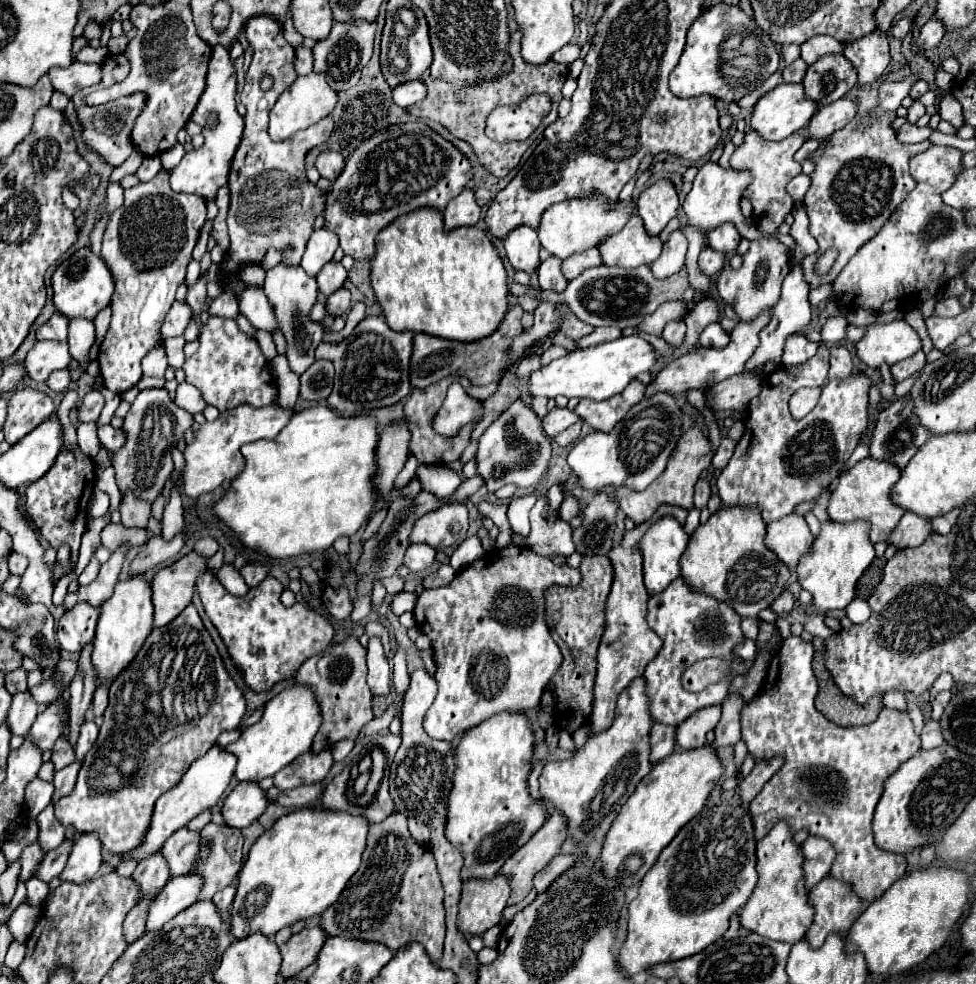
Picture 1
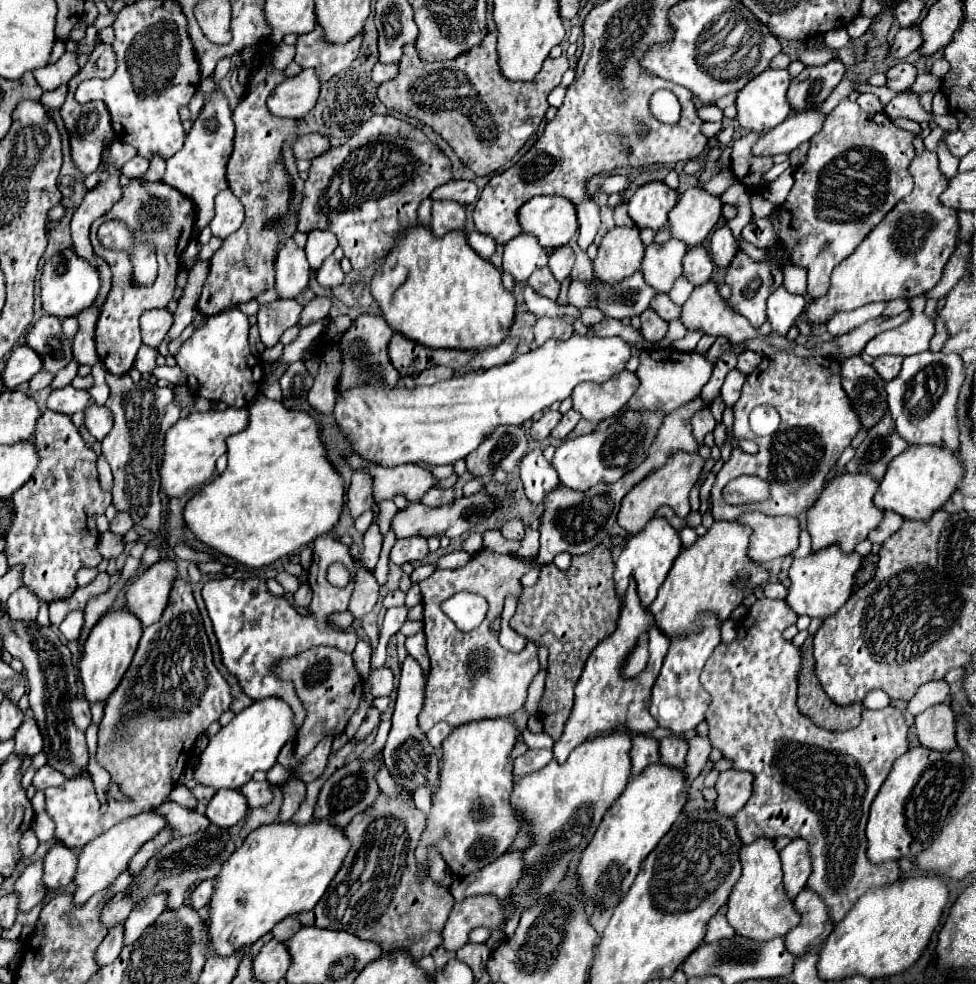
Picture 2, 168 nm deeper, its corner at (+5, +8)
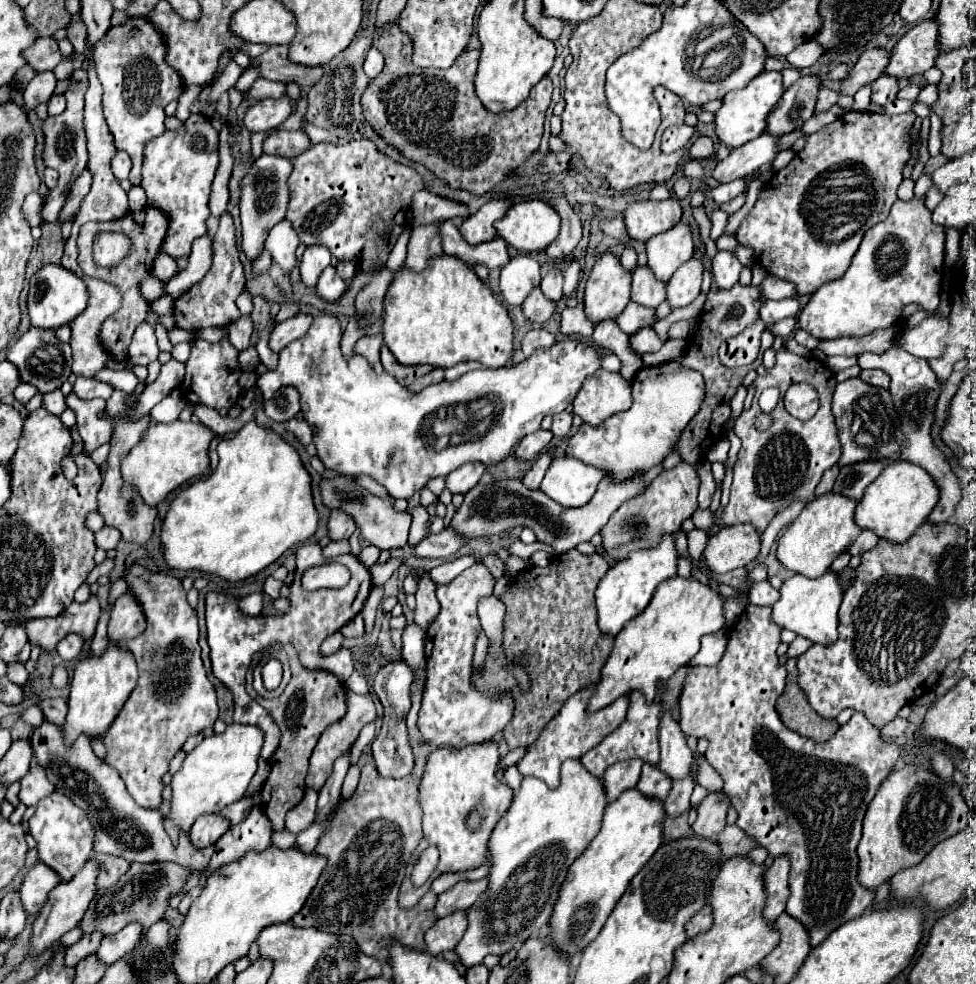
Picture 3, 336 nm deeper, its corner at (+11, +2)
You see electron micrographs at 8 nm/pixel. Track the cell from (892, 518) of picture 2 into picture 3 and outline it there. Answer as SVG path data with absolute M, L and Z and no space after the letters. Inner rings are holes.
M863 531L863 533L853 541L853 545L847 549L847 553L849 553L849 555L861 555L861 553L873 549L873 547L877 545L877 541L879 541L879 537L877 537L875 533Z

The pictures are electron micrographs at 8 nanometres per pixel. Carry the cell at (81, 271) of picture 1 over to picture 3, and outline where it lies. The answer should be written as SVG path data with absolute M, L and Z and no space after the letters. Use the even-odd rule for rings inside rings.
M45 265L29 279L27 309L29 309L31 327L57 329L61 325L67 325L85 309L87 299L89 299L89 293L77 275L63 269L61 265Z

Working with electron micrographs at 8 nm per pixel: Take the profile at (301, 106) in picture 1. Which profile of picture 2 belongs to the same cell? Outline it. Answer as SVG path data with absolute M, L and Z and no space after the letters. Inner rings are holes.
M303 69L299 75L279 83L267 99L267 107L275 117L305 117L319 97L321 81L313 69Z

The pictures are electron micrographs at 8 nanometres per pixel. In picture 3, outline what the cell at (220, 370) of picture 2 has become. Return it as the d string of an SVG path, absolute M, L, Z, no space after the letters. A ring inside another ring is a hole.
M227 337L219 343L209 343L205 339L193 341L191 357L187 361L187 375L181 385L187 399L191 403L201 403L201 405L207 405L213 409L231 409L235 405L237 397L241 395L241 387L237 383L237 379L241 375L237 355L239 355L239 351L229 343Z

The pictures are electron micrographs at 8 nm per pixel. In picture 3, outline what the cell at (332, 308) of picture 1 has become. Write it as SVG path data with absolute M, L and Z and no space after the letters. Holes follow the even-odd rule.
M297 313L295 317L275 325L275 329L271 331L271 337L269 337L269 349L273 353L279 353L283 347L287 347L291 341L299 339L311 325L313 317L311 315L305 315L305 313Z

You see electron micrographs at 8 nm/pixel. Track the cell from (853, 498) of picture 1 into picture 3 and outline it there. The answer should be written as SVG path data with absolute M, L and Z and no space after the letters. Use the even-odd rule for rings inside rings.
M827 493L821 497L815 497L801 515L787 527L787 531L781 535L779 545L777 545L777 559L779 563L793 571L807 575L811 579L821 577L829 565L847 551L847 547L855 541L855 537L861 533L861 529L853 521L853 511L857 507L855 499L837 495L837 493Z

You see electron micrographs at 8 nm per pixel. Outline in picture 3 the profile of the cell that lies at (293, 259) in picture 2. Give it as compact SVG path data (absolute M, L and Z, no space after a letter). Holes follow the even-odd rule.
M283 219L281 223L277 223L271 229L271 233L267 237L267 243L265 243L269 255L273 257L273 261L277 265L281 265L283 271L291 271L295 267L297 245L299 245L299 237L297 237L293 225L287 219Z

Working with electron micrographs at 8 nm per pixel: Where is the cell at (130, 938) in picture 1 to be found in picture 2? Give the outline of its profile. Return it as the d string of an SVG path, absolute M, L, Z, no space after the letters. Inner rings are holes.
M123 923L113 927L113 931L109 931L109 935L103 939L103 943L97 949L97 963L99 965L109 965L117 959L117 955L123 949L123 935L125 935Z

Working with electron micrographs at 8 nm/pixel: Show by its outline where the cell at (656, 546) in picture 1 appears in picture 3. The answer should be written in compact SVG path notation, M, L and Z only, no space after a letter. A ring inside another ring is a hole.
M663 535L661 543L653 549L639 549L629 555L627 561L615 563L607 575L601 579L595 591L595 607L597 607L597 625L601 633L615 637L621 627L637 617L651 601L659 583L677 577L677 549L671 535Z

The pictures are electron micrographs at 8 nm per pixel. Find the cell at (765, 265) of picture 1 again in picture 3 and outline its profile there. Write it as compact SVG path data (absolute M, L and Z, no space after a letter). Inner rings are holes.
M735 285L729 291L709 291L705 307L701 311L699 317L699 335L689 337L689 343L685 347L681 365L683 367L691 367L695 371L699 371L705 377L705 385L707 385L707 397L703 401L701 411L695 415L695 419L687 425L687 429L681 433L679 441L677 441L677 451L681 455L681 461L689 463L689 465L697 465L701 461L705 461L705 453L709 451L709 447L717 441L717 437L723 431L725 421L731 415L731 399L737 393L737 389L741 387L745 375L751 369L757 369L757 365L761 365L761 355L773 345L773 335L771 333L763 333L761 337L761 353L759 353L759 363L755 365L747 365L747 367L725 367L719 361L717 349L723 341L737 337L745 327L749 327L757 317L759 317L759 309L761 305L767 301L767 297L761 293L759 287L743 287L743 285Z

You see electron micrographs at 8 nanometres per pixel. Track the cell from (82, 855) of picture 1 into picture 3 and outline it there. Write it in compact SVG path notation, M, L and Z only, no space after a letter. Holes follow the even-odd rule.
M37 863L35 867L29 869L29 873L25 875L23 885L19 887L19 899L21 899L21 905L27 913L27 917L33 917L41 911L43 903L47 901L49 891L55 885L59 885L59 877L47 865Z

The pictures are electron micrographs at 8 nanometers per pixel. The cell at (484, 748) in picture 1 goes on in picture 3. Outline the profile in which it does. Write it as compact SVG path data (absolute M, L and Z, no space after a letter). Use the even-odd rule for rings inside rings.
M493 741L471 745L465 749L439 747L431 751L419 785L421 809L423 809L423 839L419 845L429 847L429 843L435 843L441 853L441 859L435 873L429 877L429 881L423 887L419 889L413 887L409 879L401 883L399 897L403 909L413 909L415 903L421 899L421 895L429 891L435 877L443 873L469 871L485 861L491 831L513 801L513 791L495 777L497 769L499 769L499 751L497 751L497 743ZM471 811L477 811L481 815L481 823L473 831L467 827L467 813Z

